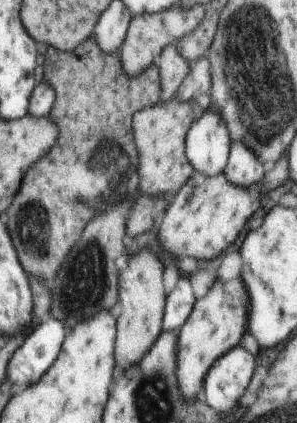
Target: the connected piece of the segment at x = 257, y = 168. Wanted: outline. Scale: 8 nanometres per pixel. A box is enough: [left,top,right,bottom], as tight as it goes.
[222,140,266,188]

